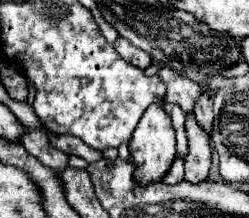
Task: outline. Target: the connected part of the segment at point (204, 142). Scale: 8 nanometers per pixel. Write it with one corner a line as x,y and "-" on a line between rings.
185,114
185,134
189,140
189,152
185,154
185,180
189,182
203,182
211,168
211,138
209,134
197,124
195,114

